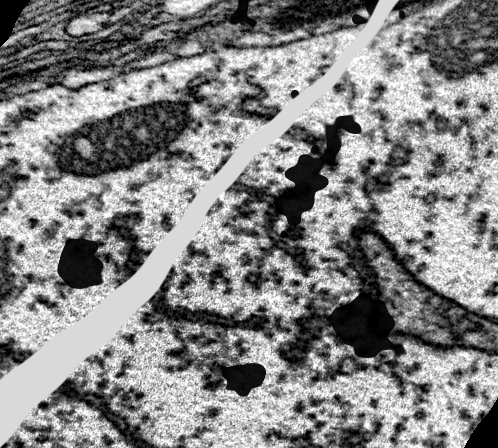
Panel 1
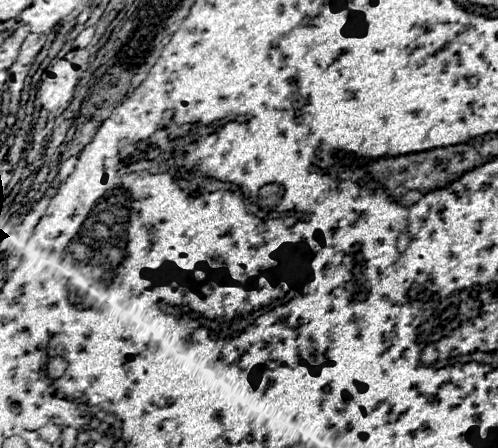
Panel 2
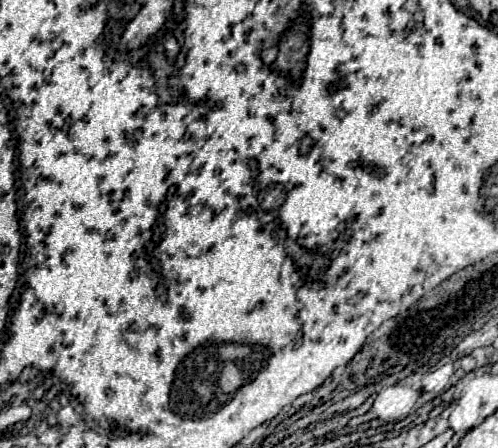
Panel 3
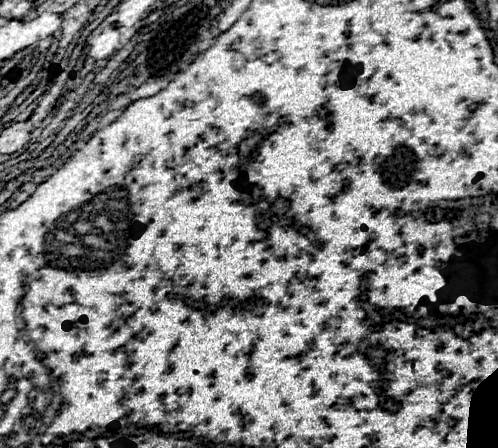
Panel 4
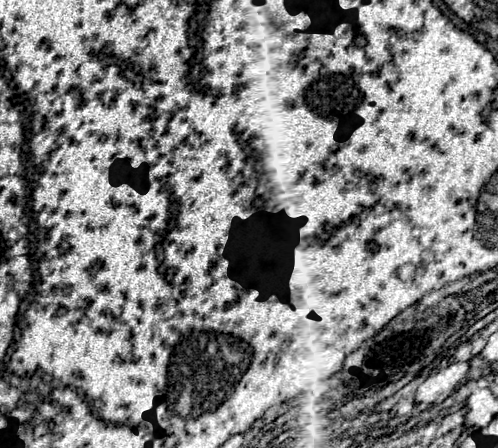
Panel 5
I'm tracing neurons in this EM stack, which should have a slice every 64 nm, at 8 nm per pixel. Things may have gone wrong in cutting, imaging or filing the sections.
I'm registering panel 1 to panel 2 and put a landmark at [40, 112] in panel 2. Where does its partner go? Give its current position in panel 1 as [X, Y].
[163, 4]

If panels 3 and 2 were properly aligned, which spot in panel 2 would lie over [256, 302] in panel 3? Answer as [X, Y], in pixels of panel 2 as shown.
[165, 215]

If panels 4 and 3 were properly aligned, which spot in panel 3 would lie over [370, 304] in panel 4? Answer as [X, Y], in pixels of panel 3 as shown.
[193, 90]

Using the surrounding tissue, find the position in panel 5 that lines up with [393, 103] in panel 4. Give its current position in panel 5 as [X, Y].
[396, 112]

